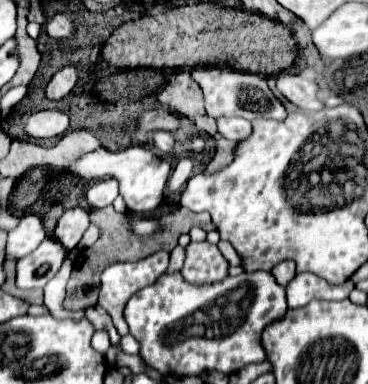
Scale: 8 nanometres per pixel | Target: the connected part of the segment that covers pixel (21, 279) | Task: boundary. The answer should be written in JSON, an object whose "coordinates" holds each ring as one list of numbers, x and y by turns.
{"coordinates":[[47,238,41,246,17,262,19,288,43,288,61,268,67,248,55,238]]}

